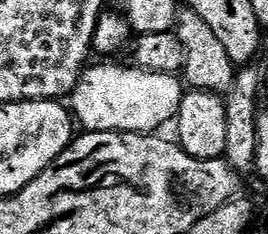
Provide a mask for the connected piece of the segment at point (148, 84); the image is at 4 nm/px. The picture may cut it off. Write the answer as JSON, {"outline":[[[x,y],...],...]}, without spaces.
{"outline":[[[91,64],[85,68],[83,75],[80,77],[80,81],[76,84],[75,90],[72,94],[70,94],[70,102],[72,101],[72,105],[70,104],[73,116],[77,119],[77,122],[80,123],[80,126],[85,132],[94,132],[94,133],[154,133],[157,132],[158,129],[162,125],[168,124],[175,120],[176,113],[180,109],[181,100],[184,98],[185,88],[181,78],[171,73],[160,73],[160,72],[146,72],[143,69],[137,69],[135,67],[129,67],[126,69],[120,65],[95,65]]]}

